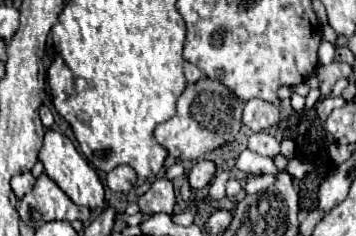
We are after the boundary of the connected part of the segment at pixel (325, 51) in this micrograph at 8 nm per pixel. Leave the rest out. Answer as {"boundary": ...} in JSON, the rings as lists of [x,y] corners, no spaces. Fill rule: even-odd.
{"boundary":[[[323,38],[323,40],[321,40],[321,46],[319,46],[319,62],[321,62],[321,64],[329,64],[329,62],[333,60],[333,56],[335,56],[333,44]]]}

